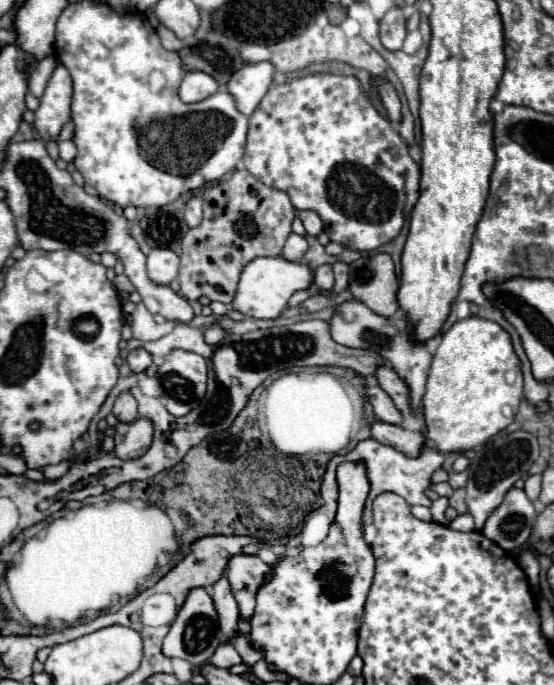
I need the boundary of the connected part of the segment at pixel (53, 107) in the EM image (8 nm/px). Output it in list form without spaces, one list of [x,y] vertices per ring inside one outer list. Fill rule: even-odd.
[[[58,65],[34,113],[34,127],[44,141],[58,141],[62,125],[70,119],[72,77],[64,65]]]

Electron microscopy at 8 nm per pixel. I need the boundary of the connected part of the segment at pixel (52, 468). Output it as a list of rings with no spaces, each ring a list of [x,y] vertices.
[[[68,461],[68,463],[58,463],[58,465],[46,465],[46,467],[40,467],[40,471],[48,477],[48,479],[58,479],[58,477],[62,477],[68,469],[72,467],[72,463]]]

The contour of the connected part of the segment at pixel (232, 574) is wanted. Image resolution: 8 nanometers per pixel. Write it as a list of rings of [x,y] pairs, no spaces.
[[[236,555],[228,563],[226,577],[232,587],[232,595],[240,607],[240,619],[250,623],[256,605],[256,593],[264,583],[264,575],[272,571],[258,555]]]

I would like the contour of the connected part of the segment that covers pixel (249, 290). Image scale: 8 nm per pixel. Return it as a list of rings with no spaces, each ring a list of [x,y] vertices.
[[[260,257],[248,263],[246,269],[242,271],[232,307],[254,319],[276,319],[290,307],[288,305],[290,297],[296,291],[312,287],[312,283],[314,283],[314,271],[308,265],[288,261],[284,257]]]

